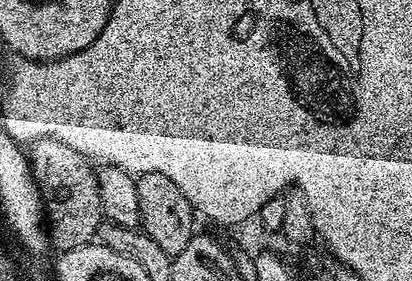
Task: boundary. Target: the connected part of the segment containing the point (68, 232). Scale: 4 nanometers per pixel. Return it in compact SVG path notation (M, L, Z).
M54 138L36 139L31 149L27 155L44 198L47 234L51 242L57 245L58 251L90 245L103 225L94 163L89 163L92 161L78 147L68 146Z

